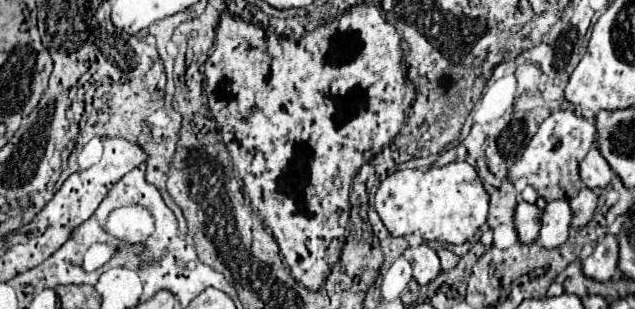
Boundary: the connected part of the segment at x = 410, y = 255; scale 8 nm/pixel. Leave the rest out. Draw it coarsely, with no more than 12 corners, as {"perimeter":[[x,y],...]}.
{"perimeter":[[428,244],[408,248],[404,258],[412,264],[418,284],[432,282],[442,270]]}

